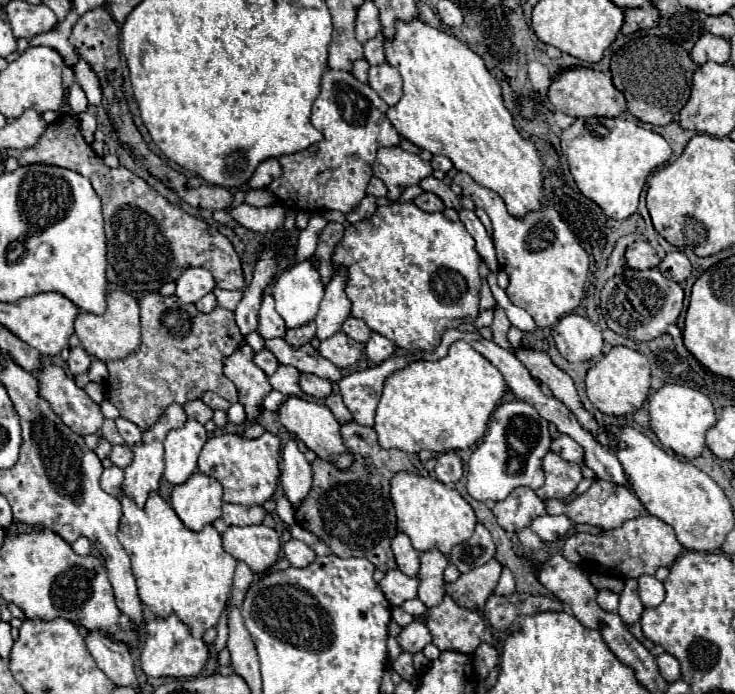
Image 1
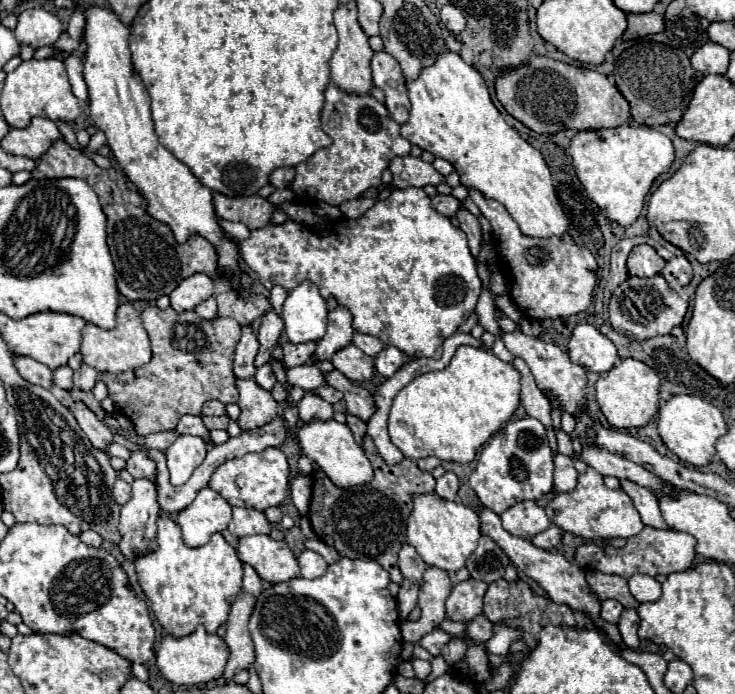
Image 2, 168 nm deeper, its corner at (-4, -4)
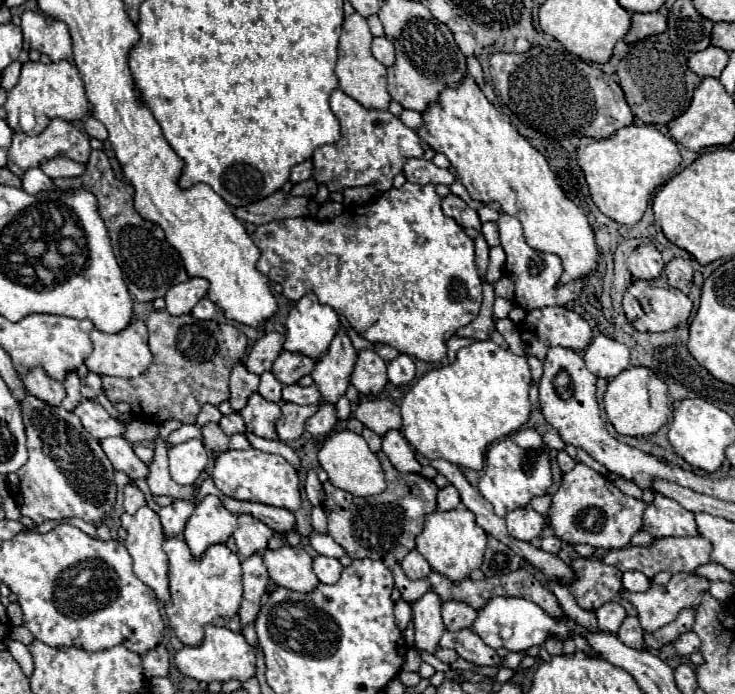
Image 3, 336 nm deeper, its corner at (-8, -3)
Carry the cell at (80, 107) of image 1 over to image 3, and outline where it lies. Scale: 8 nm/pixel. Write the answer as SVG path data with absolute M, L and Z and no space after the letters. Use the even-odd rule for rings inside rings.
M40 11L22 13L22 33L24 33L24 49L36 49L48 55L52 61L74 61L72 59L72 39L68 33L68 25L52 19Z

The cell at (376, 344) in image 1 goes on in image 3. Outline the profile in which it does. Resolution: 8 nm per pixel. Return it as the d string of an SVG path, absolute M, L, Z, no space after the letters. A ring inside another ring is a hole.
M400 355L398 359L394 359L390 365L388 365L388 377L390 377L390 383L402 387L402 385L408 385L416 375L416 369L414 369L414 361L408 357L408 355Z

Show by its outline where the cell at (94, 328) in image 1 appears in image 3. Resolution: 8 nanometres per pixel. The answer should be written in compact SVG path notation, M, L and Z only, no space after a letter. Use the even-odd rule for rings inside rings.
M132 319L132 323L114 335L102 333L98 329L90 331L90 339L94 343L94 351L90 353L90 357L84 361L88 371L96 373L96 375L112 375L112 377L138 377L142 373L148 371L150 363L152 363L152 353L148 349L148 329L144 325L144 321L140 319Z

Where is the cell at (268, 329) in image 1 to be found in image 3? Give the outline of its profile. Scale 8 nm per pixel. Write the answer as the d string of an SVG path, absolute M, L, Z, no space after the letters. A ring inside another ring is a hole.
M266 331L250 349L248 359L246 359L246 369L256 375L270 371L274 359L282 351L282 343L284 343L284 335L280 335L278 331Z

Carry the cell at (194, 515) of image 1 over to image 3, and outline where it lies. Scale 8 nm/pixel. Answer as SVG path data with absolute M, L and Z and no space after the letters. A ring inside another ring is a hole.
M208 495L196 505L184 529L184 541L194 557L202 557L214 543L226 543L238 527L236 517L224 509L218 497Z

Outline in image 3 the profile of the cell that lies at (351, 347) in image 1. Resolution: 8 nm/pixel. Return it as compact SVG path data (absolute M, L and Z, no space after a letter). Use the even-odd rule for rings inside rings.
M364 349L358 353L358 361L352 373L352 385L362 395L378 395L388 383L386 363L376 351Z

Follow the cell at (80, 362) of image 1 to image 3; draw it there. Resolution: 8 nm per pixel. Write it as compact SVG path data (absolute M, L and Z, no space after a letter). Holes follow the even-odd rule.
M88 373L86 379L82 381L82 397L84 397L84 399L96 399L100 393L102 393L100 375Z

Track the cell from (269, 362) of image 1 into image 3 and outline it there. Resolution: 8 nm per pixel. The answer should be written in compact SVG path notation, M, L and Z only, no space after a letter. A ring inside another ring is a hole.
M266 371L264 375L260 375L260 389L258 389L258 393L260 393L266 401L278 403L280 397L282 397L282 383L280 383L270 371Z

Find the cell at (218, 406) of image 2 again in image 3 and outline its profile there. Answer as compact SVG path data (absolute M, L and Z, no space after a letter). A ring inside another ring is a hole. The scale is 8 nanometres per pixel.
M204 405L204 407L200 409L198 417L196 417L196 425L202 427L202 425L206 425L206 423L220 423L220 419L222 419L222 413L220 413L214 405Z

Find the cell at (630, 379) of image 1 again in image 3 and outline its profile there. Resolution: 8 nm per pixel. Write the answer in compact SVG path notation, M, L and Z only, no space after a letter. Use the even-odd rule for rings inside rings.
M628 367L618 377L608 381L608 389L604 393L604 409L610 423L620 435L646 437L656 433L664 423L668 423L668 389L664 381L646 367Z

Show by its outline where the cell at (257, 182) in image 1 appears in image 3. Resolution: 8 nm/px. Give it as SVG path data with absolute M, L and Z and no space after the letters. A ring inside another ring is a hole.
M306 159L304 163L300 163L300 165L296 165L296 167L292 169L292 173L290 173L290 181L292 181L292 183L306 181L306 179L312 177L312 171L314 171L314 163L312 163L312 159Z

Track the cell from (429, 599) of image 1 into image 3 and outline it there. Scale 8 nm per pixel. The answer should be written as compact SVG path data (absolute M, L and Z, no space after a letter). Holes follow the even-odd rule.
M428 591L422 599L412 603L412 623L416 629L416 649L426 653L436 653L438 641L444 633L444 623L440 615L442 601L434 591Z

